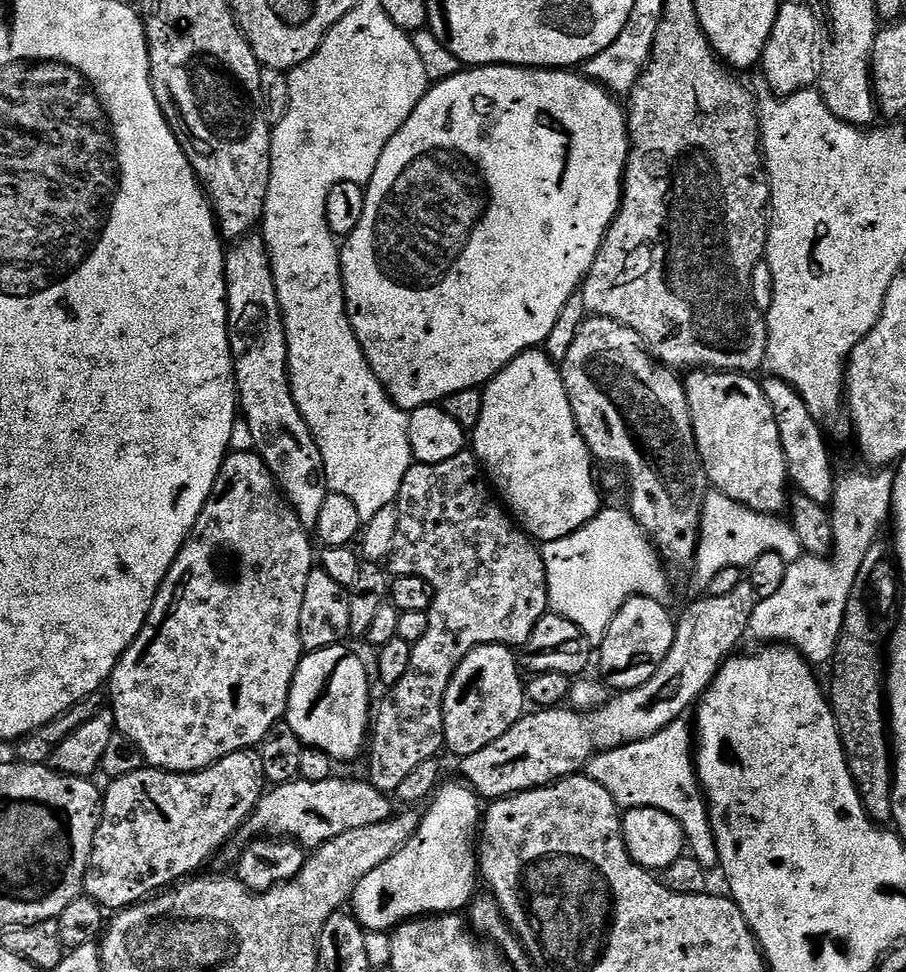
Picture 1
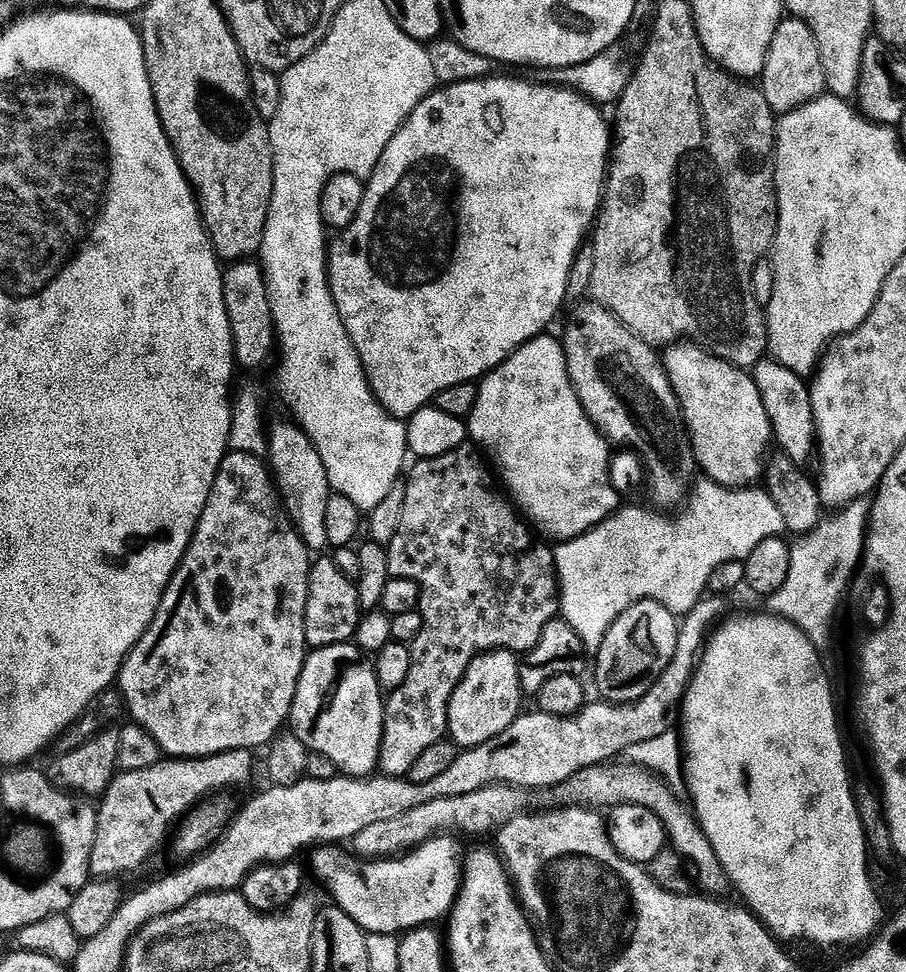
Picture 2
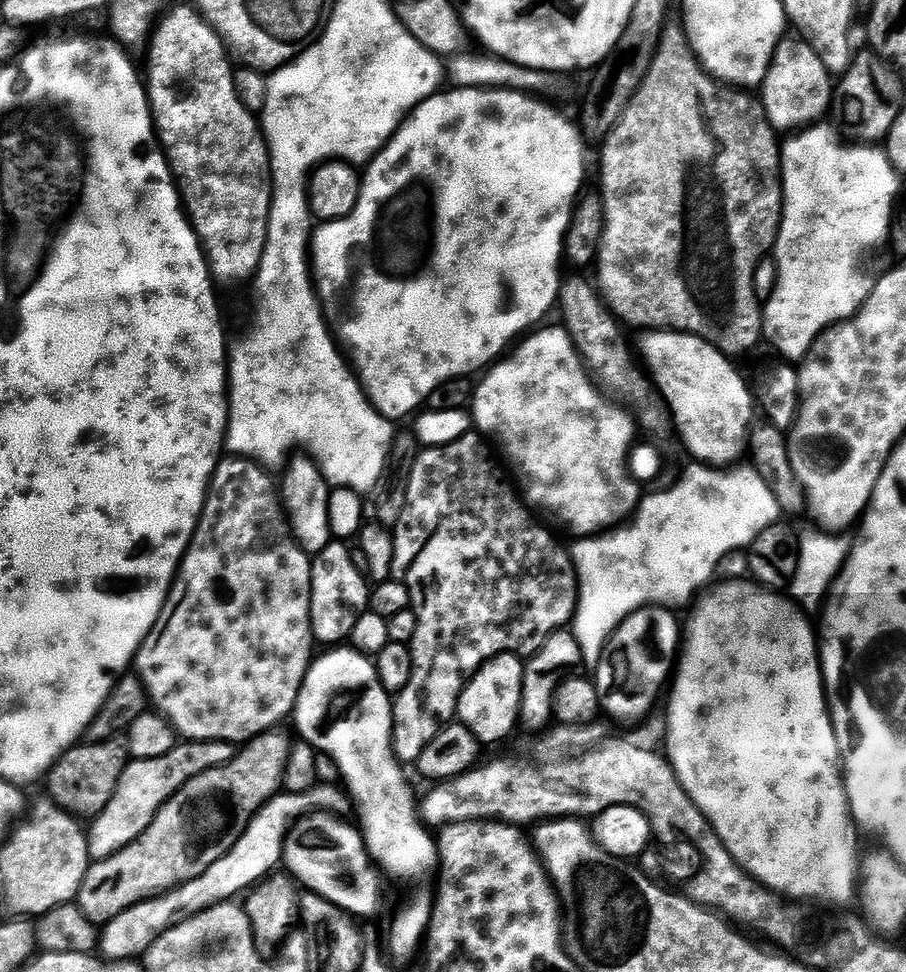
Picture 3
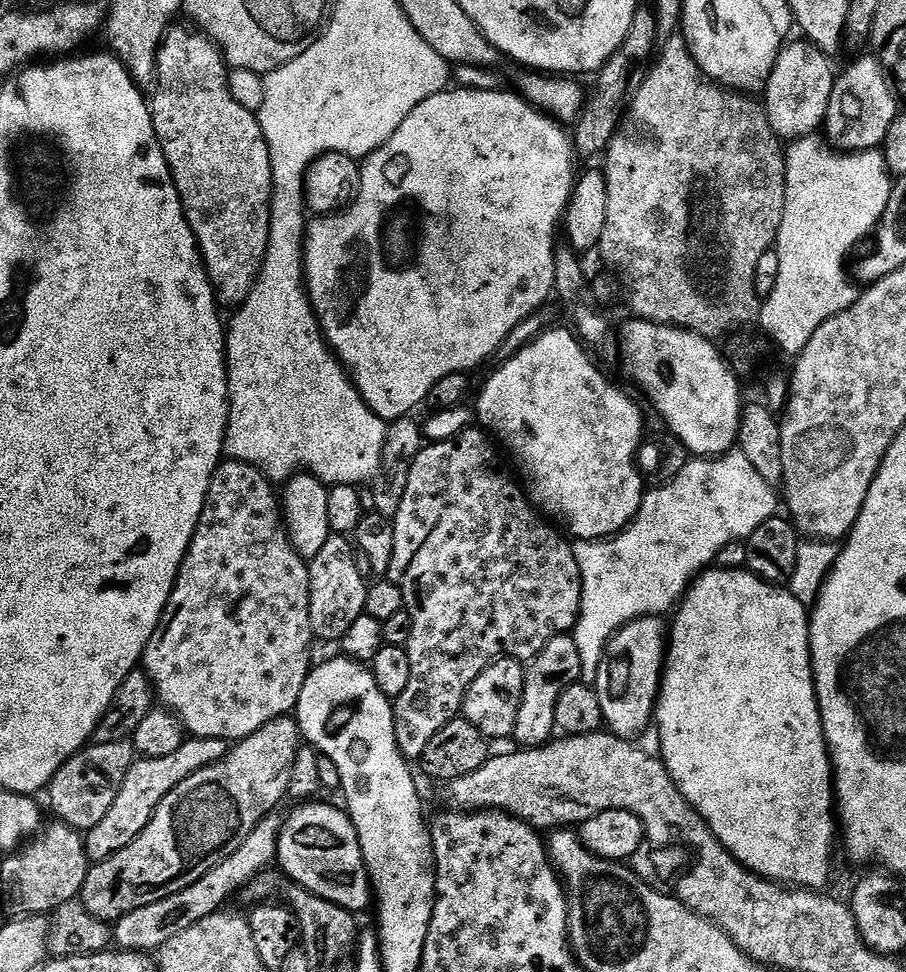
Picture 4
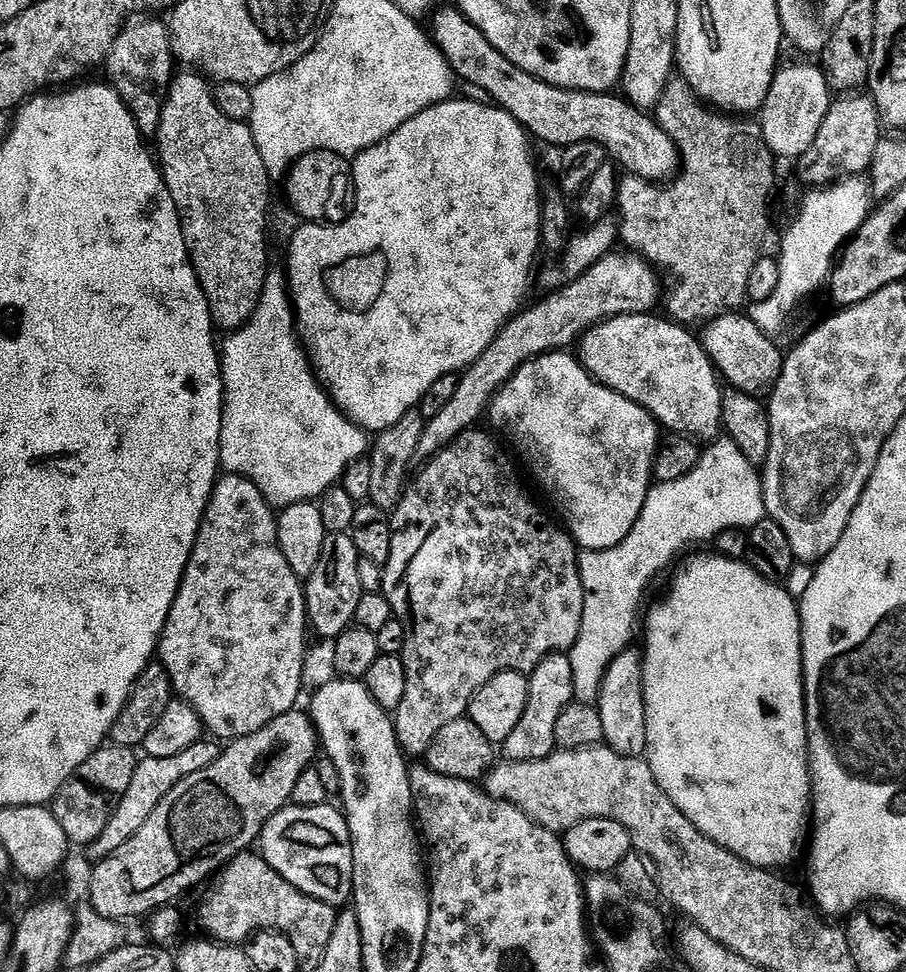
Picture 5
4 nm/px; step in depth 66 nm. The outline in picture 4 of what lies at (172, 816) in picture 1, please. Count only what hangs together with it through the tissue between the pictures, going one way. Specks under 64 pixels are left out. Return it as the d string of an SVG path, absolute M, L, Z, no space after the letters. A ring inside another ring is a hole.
M198 736L185 739L184 744L178 746L178 750L174 750L174 754L166 754L166 758L137 759L136 763L130 766L130 770L126 774L126 782L122 782L122 790L118 790L118 798L114 798L114 806L110 806L106 818L102 818L102 822L98 822L98 826L91 828L84 836L84 853L88 856L89 861L105 860L118 850L130 846L130 842L134 842L134 838L138 838L138 834L142 834L142 830L146 830L146 826L150 822L154 810L158 810L162 798L166 798L166 794L170 794L170 790L174 790L182 782L186 782L186 778L190 778L190 774L221 760L228 753L229 747L230 744L227 740Z

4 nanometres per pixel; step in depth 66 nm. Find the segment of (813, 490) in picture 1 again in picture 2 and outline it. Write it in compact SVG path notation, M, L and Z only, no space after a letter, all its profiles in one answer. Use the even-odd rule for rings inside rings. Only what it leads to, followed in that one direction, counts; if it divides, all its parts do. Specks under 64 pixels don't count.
M771 358L758 361L750 369L750 375L754 386L758 386L762 406L766 406L766 418L770 418L775 447L783 455L788 456L790 462L801 466L808 466L811 460L813 463L814 453L817 451L816 423L809 381L805 377L794 374L794 370L782 366L782 362Z

